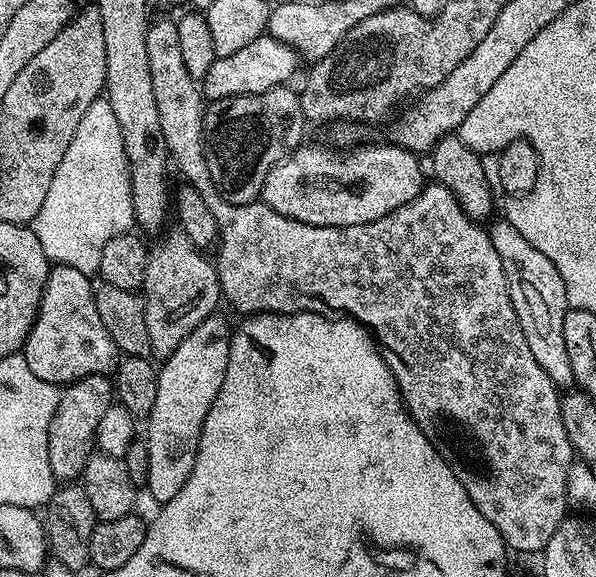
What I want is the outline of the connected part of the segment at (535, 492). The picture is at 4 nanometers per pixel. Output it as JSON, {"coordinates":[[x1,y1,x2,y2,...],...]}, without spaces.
{"coordinates":[[153,19,148,25,146,34,146,55,150,58,150,78,154,82,154,102,158,102,158,119,162,121,162,138,166,138,168,155,171,163,185,176,187,187,198,190,202,194,202,202,210,206,210,214,218,222,220,242,218,251,214,256,216,273,220,279,220,291,225,301,229,300,240,314,259,314,262,312,279,312,281,316,289,316,295,312,313,312,319,316,331,317,339,314,344,318,351,318,357,324,363,324,372,333,380,353,384,355,386,366,396,379,396,385,400,396,404,400,404,406,412,416,412,421,426,434,426,438,438,450,438,454,454,470,458,482,466,486,466,494,482,510,482,514,502,534,505,545,516,552,543,553,544,547,554,538,554,532,569,515,570,499,568,497,568,469,574,463,574,449,568,440,566,430,562,426,562,414,560,413,561,393,554,382,538,366,530,345,526,343,526,334,522,334,522,326,518,322,518,314,514,314,514,302,510,302,510,290,506,286,506,274,502,270,502,262,494,251,494,242,490,242,487,231,477,221,472,220,460,208,454,194,446,186,432,182,406,206,386,214,378,222,370,222,362,226,310,226,298,222,294,218,286,218,278,214,263,202,250,204,231,204,214,186,210,178,210,166,206,162,206,150,204,149,204,113,206,100,202,95,201,85,192,77,186,62,182,59,182,41,178,38,178,23,173,20]]}

